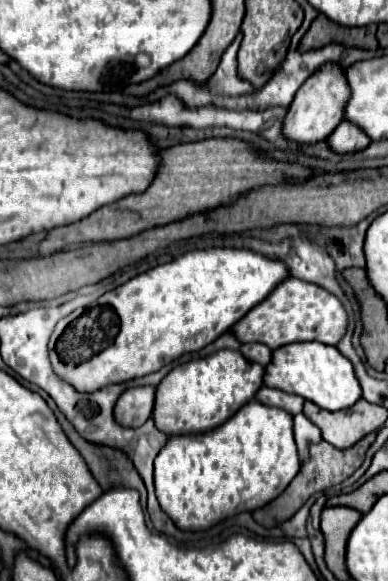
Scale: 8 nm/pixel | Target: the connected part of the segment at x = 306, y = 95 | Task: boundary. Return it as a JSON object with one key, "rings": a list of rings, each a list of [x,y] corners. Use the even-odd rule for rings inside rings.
{"rings":[[[323,66],[323,70],[317,70],[311,78],[307,78],[307,82],[303,82],[301,90],[295,94],[283,120],[281,134],[295,144],[315,144],[329,138],[335,126],[339,126],[343,120],[343,102],[347,102],[347,94],[347,82],[339,66]]]}

